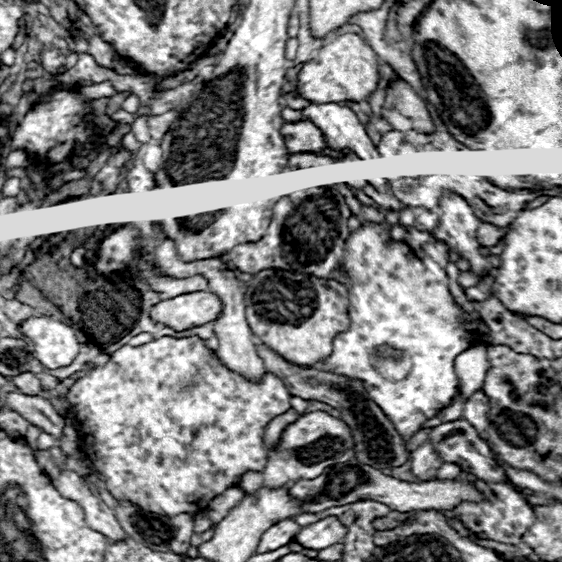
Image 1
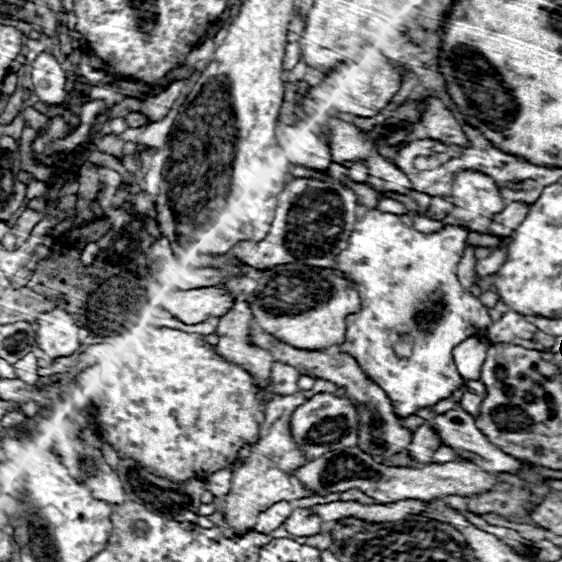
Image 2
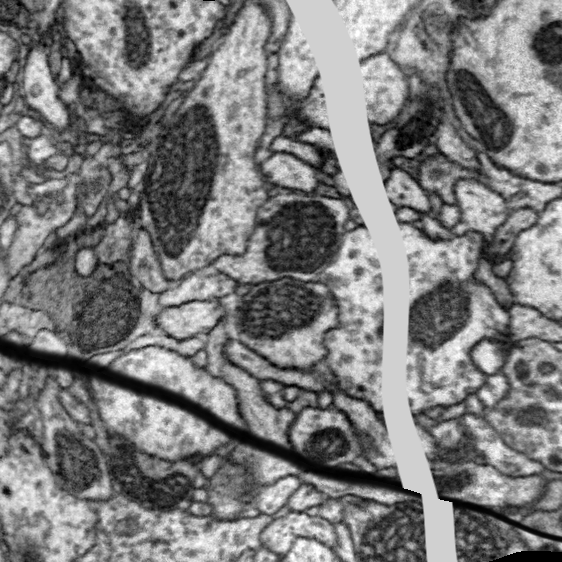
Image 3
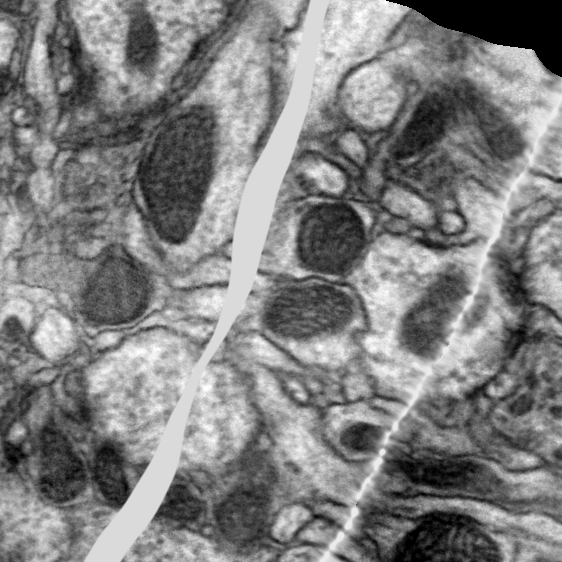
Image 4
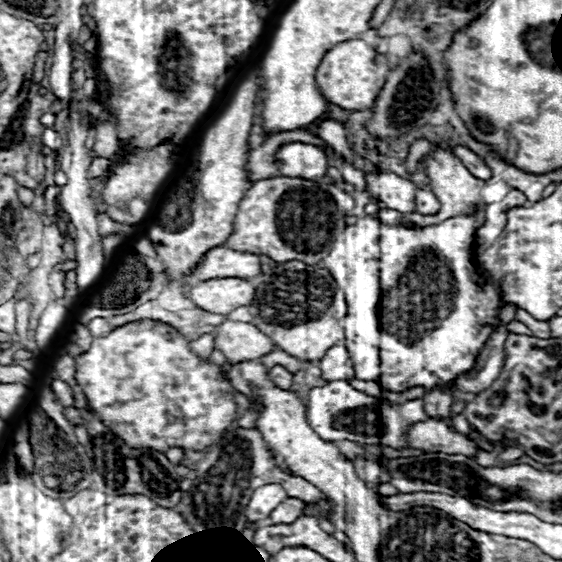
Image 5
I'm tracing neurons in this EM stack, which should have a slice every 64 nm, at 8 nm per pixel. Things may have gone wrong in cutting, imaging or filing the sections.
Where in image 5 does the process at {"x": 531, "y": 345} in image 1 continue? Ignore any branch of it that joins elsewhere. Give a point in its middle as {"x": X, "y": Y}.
{"x": 541, "y": 330}

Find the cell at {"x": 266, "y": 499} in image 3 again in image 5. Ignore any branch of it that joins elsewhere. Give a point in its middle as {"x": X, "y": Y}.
{"x": 266, "y": 498}

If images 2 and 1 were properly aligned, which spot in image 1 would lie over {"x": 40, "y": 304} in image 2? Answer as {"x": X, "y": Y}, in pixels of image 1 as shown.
{"x": 37, "y": 316}

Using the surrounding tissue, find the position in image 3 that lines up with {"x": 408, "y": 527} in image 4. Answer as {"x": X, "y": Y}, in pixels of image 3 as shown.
{"x": 381, "y": 511}

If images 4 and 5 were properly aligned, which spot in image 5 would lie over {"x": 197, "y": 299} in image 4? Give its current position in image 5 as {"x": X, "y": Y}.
{"x": 195, "y": 290}

